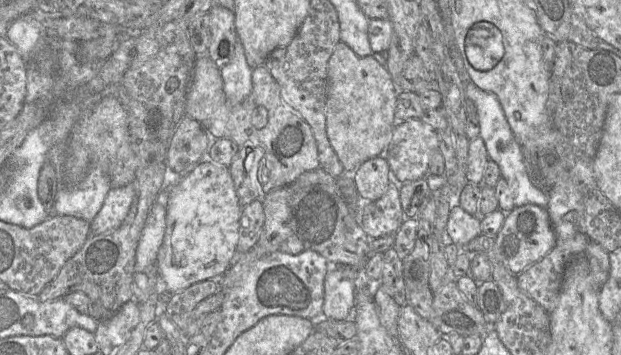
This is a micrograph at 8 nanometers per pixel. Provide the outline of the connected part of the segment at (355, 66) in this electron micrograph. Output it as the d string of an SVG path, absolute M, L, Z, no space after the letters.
M339 41L328 61L326 132L344 172L353 173L364 161L383 155L397 121L396 88L387 67L374 57L360 57Z

